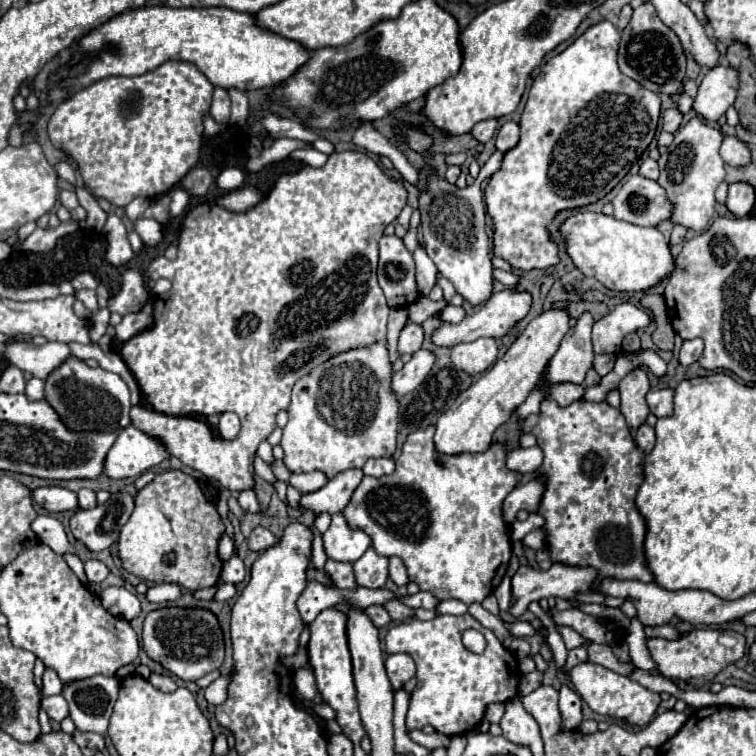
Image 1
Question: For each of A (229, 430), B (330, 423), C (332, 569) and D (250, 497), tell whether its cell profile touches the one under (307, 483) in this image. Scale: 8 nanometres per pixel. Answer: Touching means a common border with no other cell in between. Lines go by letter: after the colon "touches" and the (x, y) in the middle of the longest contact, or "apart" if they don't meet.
A: apart
B: touches (313, 471)
C: apart
D: apart

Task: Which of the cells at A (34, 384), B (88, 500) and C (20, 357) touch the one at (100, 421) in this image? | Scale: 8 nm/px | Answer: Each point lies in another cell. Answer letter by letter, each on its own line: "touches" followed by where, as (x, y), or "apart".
A: touches (43, 388)
B: apart
C: touches (57, 365)

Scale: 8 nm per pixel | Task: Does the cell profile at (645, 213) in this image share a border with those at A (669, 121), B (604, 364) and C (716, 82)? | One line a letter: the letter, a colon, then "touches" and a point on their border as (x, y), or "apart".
A: apart
B: apart
C: apart

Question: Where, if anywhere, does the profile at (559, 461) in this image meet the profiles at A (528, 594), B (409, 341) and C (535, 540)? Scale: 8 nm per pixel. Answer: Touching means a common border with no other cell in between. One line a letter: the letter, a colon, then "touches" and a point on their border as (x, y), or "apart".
A: touches (579, 566)
B: apart
C: touches (544, 536)

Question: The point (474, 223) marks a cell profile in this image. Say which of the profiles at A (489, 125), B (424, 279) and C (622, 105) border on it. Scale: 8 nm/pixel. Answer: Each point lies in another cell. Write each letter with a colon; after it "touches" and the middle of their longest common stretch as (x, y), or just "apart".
A: apart
B: touches (430, 257)
C: touches (484, 204)

